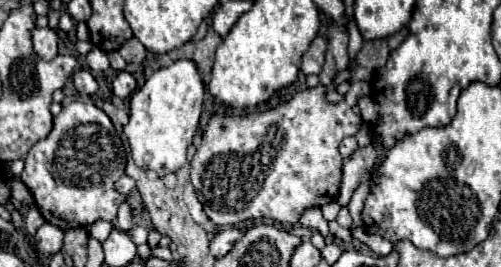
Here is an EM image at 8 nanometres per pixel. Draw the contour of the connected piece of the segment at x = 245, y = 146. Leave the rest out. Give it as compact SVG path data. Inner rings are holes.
M328 24L328 52L326 64L320 72L320 84L316 88L300 90L292 96L290 102L280 104L276 108L242 114L242 116L212 116L202 144L198 146L192 164L190 164L190 182L196 190L198 200L204 206L206 216L218 226L238 226L246 220L268 218L280 224L298 224L298 218L308 208L320 208L330 204L338 196L338 186L342 178L342 156L338 152L338 144L346 136L354 136L360 128L362 118L354 114L353 106L358 99L371 95L371 87L365 81L357 81L350 85L349 91L338 104L326 100L326 86L332 84L334 76L346 68L348 64L348 34L344 28L336 24Z

